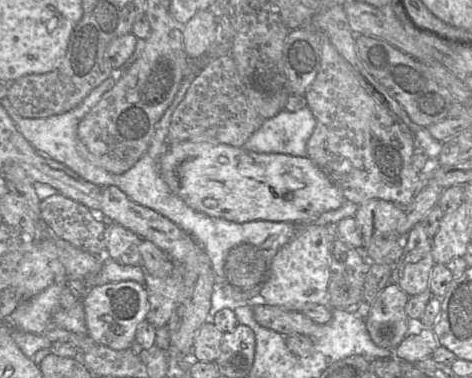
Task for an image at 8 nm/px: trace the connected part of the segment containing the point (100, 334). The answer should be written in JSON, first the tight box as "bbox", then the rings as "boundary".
{"bbox":[82,281,148,350],"boundary":[[[135,281],[111,282],[90,288],[82,298],[87,334],[98,344],[113,350],[131,348],[138,326],[148,313],[148,293],[144,284]]]}

